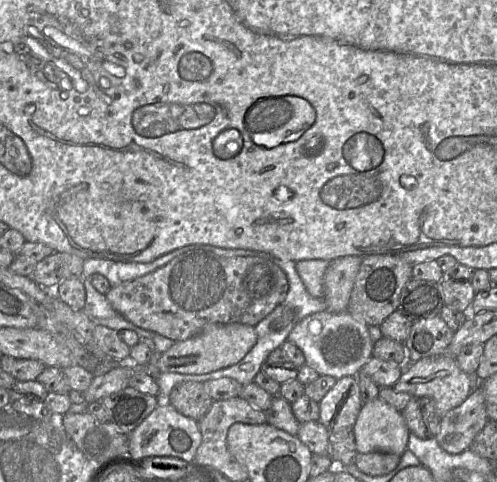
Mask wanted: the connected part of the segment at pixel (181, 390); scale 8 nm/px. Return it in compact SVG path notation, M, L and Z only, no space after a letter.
M187 381L176 385L167 401L181 414L199 421L210 409L213 399L202 382Z

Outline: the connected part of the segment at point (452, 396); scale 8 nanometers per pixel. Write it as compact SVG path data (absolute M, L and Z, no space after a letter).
M448 355L430 356L418 360L401 374L392 387L397 392L405 392L412 397L429 397L433 399L437 412L443 417L451 409L461 405L480 381L475 375L462 371L454 357Z

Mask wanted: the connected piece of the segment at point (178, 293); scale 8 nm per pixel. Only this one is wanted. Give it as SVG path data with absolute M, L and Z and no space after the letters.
M198 244L173 250L176 256L166 265L111 287L105 297L135 326L174 342L193 337L211 324L255 326L285 300L288 279L272 260L263 256L221 257L209 248L211 245Z

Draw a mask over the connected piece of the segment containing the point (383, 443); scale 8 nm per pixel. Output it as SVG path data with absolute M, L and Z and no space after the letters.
M380 397L362 405L352 429L358 453L385 452L402 456L408 449L410 431L402 413Z

